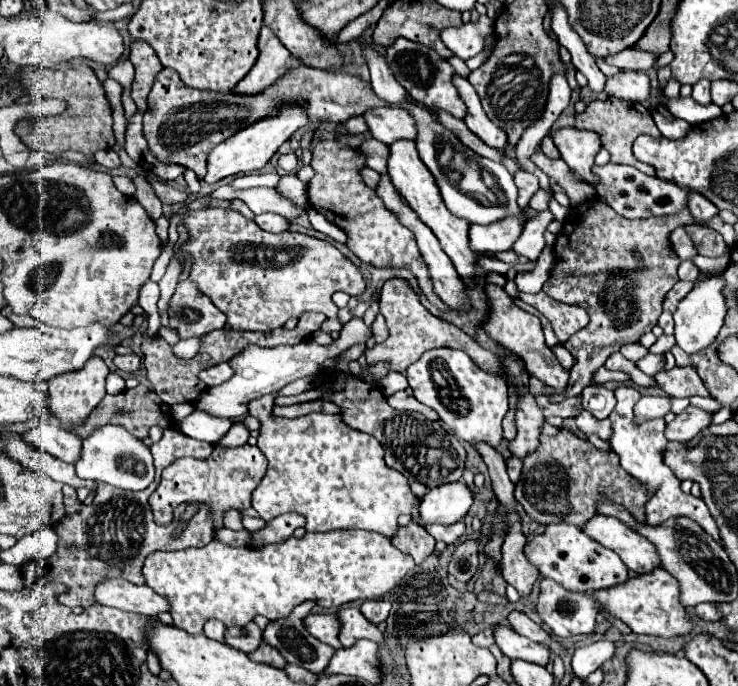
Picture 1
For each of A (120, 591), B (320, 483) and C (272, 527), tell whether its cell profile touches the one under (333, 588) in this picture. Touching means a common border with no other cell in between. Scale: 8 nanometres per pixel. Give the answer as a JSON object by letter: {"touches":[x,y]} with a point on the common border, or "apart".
{"A":{"touches":[158,595]},"B":{"touches":[351,528]},"C":{"touches":[276,542]}}

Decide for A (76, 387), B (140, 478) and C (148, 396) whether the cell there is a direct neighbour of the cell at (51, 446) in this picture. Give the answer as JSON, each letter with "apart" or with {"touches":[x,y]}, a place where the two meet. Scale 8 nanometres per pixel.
{"A":{"touches":[64,428]},"B":{"touches":[81,450]},"C":{"touches":[76,434]}}

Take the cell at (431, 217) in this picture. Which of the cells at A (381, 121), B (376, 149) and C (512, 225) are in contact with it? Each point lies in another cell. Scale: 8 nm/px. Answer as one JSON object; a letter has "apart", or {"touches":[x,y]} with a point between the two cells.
{"A":{"touches":[401,138]},"B":{"touches":[387,159]},"C":{"touches":[468,241]}}

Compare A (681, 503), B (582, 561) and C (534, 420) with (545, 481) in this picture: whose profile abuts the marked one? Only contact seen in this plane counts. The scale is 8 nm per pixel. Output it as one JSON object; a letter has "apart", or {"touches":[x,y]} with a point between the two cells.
{"A":{"touches":[636,479]},"B":{"touches":[563,522]},"C":{"touches":[536,448]}}

